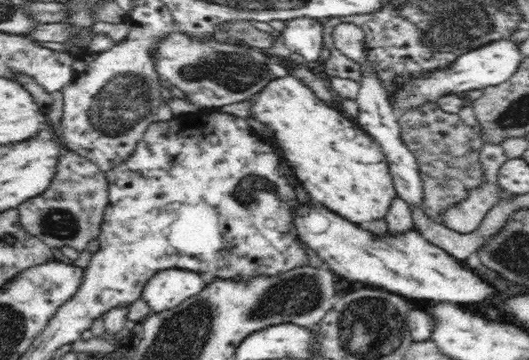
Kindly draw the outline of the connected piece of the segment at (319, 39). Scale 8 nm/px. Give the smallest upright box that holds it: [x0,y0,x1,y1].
[280,17,323,61]

